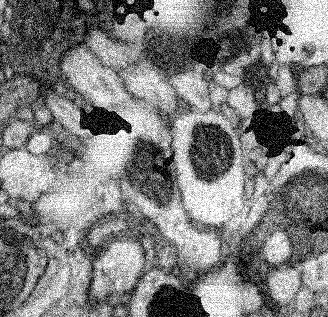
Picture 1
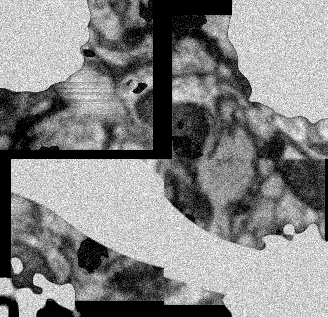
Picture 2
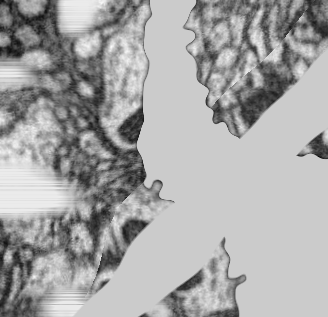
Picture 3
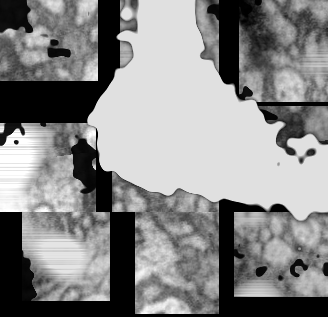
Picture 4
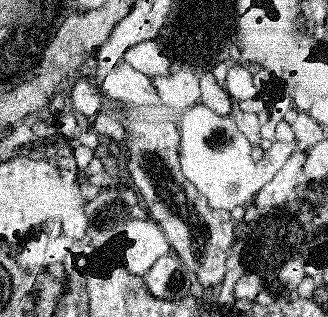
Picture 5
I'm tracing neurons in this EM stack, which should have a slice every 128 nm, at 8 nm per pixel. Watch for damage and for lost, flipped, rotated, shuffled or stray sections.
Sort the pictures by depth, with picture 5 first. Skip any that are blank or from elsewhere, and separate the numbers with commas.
5, 1, 2, 4, 3

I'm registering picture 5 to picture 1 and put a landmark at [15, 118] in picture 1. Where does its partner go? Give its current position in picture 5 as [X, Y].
[9, 131]

